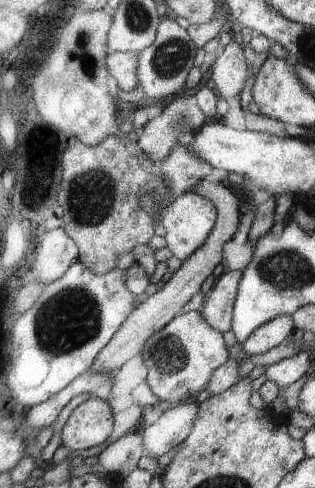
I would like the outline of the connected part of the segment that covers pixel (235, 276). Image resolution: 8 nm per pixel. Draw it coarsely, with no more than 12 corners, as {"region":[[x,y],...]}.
{"region":[[246,269],[226,271],[204,303],[206,321],[234,329],[234,311]]}

